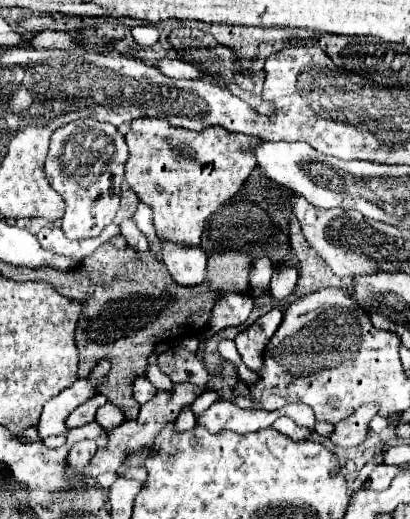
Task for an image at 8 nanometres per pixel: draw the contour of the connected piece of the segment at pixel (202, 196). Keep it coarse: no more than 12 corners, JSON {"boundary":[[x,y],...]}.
{"boundary":[[136,118],[126,182],[158,236],[200,244],[264,140]]}

